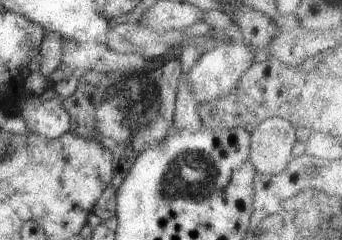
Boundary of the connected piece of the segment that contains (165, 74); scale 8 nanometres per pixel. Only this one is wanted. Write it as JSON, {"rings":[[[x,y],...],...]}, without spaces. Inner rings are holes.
{"rings":[[[172,58],[146,75],[141,70],[111,73],[89,70],[79,77],[77,87],[62,101],[65,111],[71,117],[69,131],[93,141],[99,139],[99,143],[107,145],[115,156],[113,179],[109,181],[92,209],[92,213],[102,222],[117,216],[117,190],[127,177],[129,169],[133,167],[137,155],[143,153],[147,147],[161,143],[173,129],[179,81],[180,58]]]}

